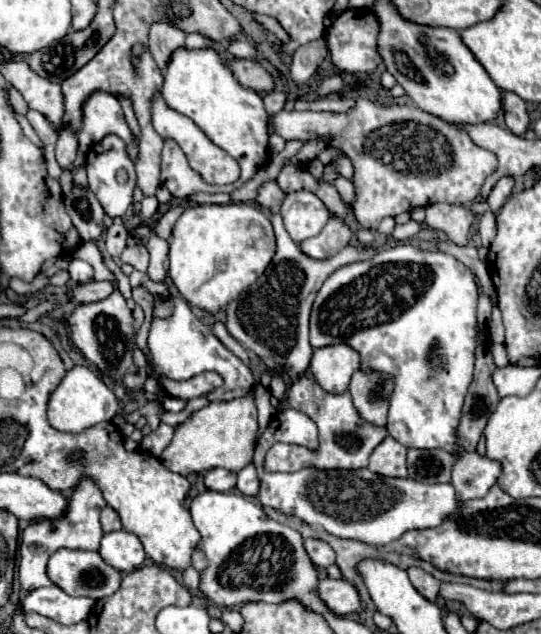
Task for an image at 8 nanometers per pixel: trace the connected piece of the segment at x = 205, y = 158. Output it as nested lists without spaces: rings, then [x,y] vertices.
[[[158,95],[154,99],[152,123],[154,123],[154,129],[162,135],[162,139],[174,139],[180,145],[186,159],[194,167],[194,171],[198,171],[206,183],[226,185],[226,183],[234,183],[238,179],[238,175],[240,175],[238,163],[234,163],[234,159],[230,159],[230,155],[226,155],[226,151],[222,151],[220,147],[214,147],[214,143],[210,143],[210,139],[206,139],[206,135],[202,135],[202,131],[198,131],[198,127],[194,127],[194,123],[190,123],[190,119],[186,119],[184,115],[178,115],[176,111],[170,111],[170,107],[166,107],[166,101],[162,99],[162,95]]]

